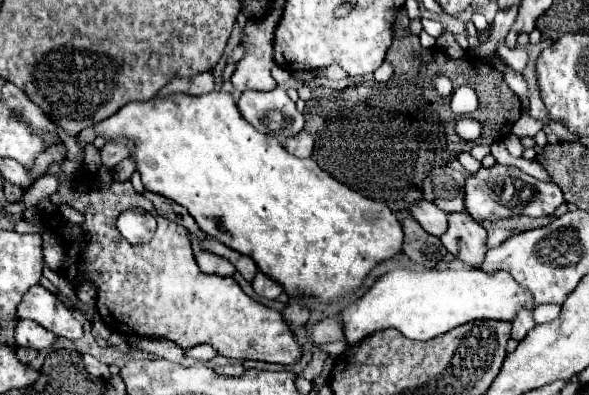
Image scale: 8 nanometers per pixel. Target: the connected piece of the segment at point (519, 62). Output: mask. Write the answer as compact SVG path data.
M502 40L498 44L498 55L504 59L504 61L514 70L519 72L520 74L526 68L526 64L528 63L528 53L523 50L519 49L519 57L515 50L510 50L505 43L505 40Z

